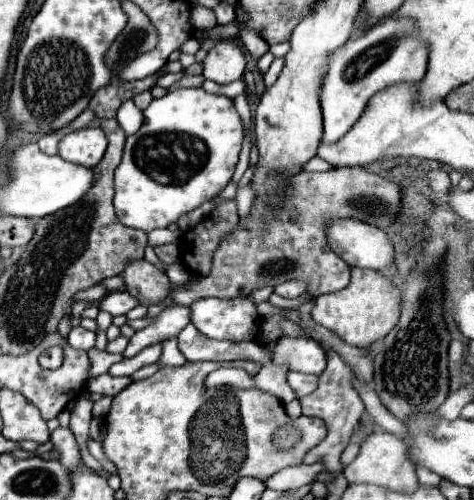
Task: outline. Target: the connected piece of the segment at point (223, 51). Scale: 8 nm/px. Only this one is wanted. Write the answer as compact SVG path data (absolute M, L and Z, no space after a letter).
M218 40L204 60L204 78L216 84L230 84L244 74L246 58L234 40Z

